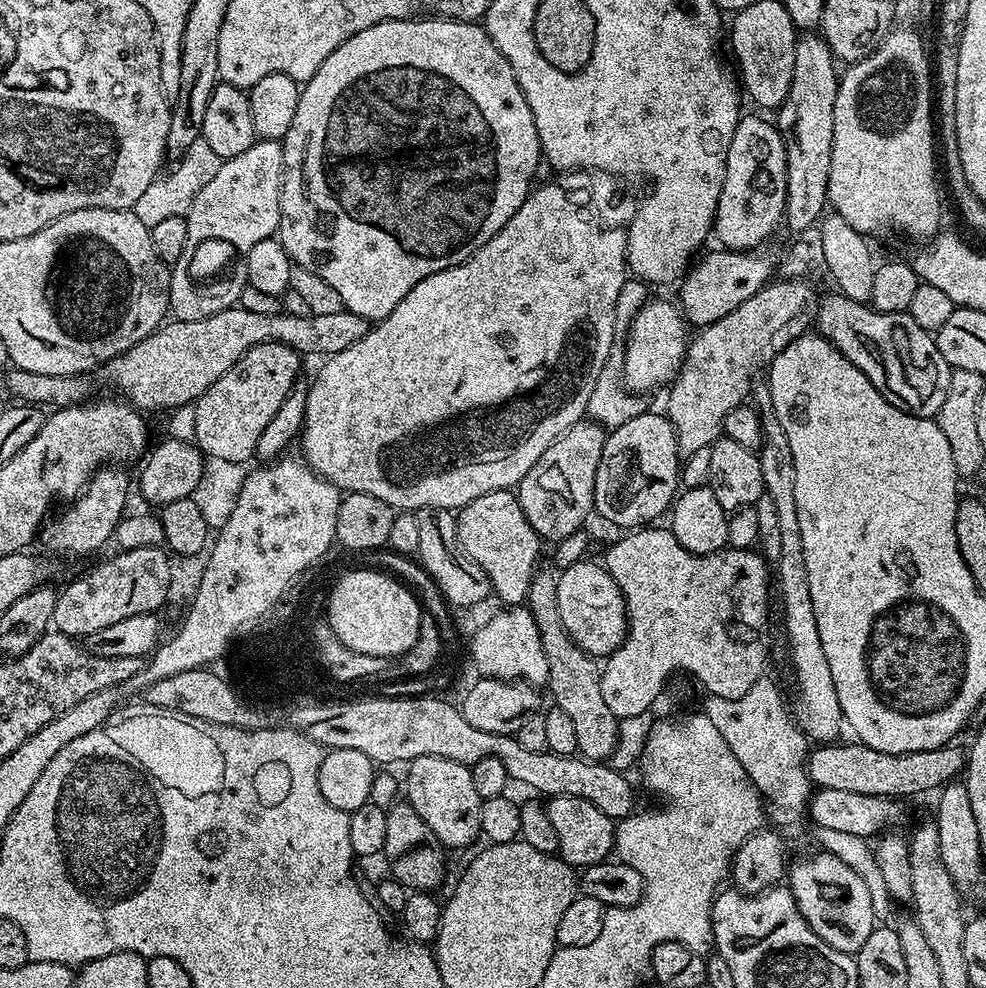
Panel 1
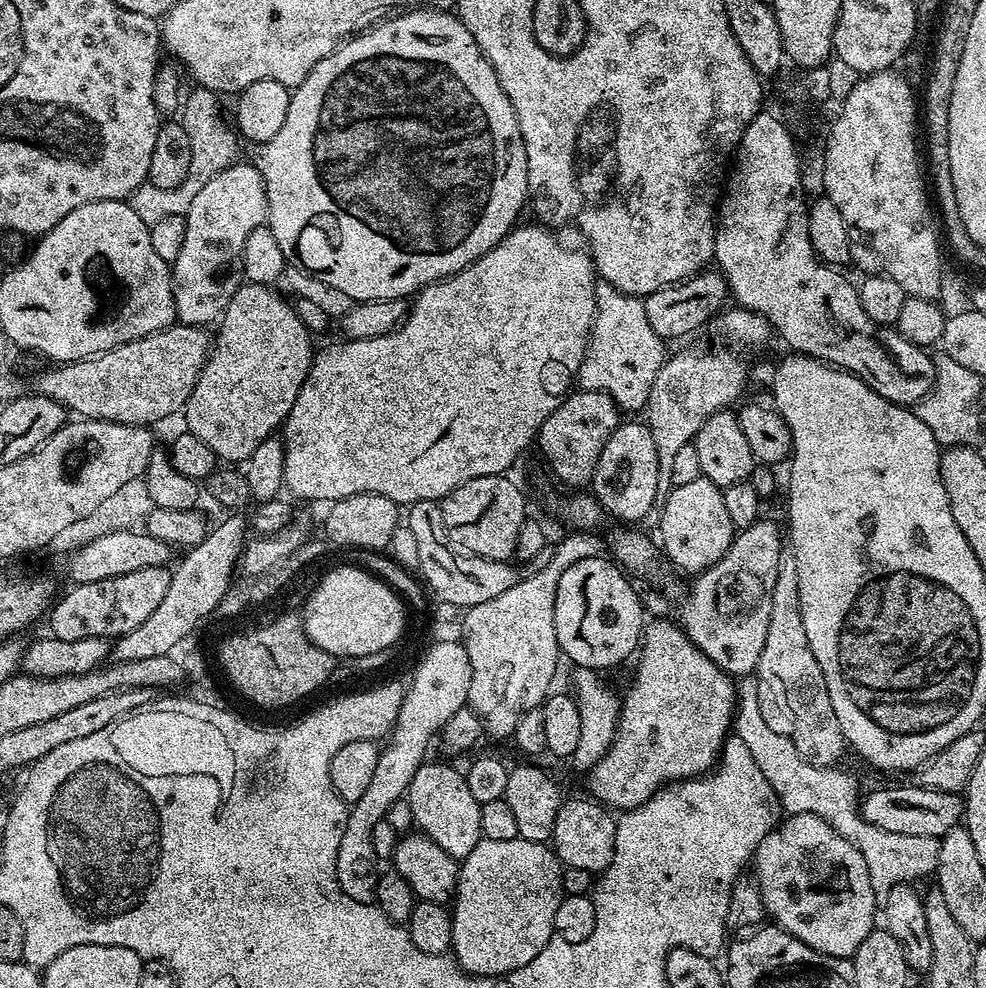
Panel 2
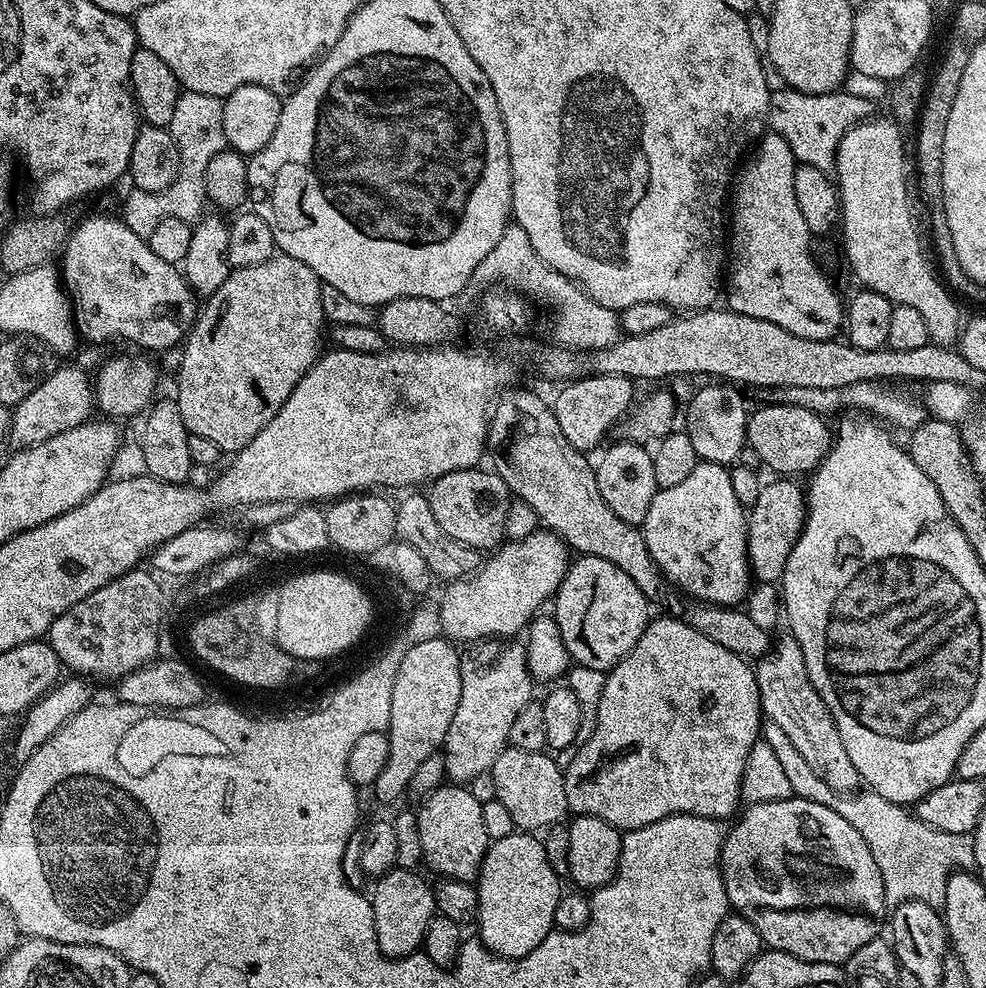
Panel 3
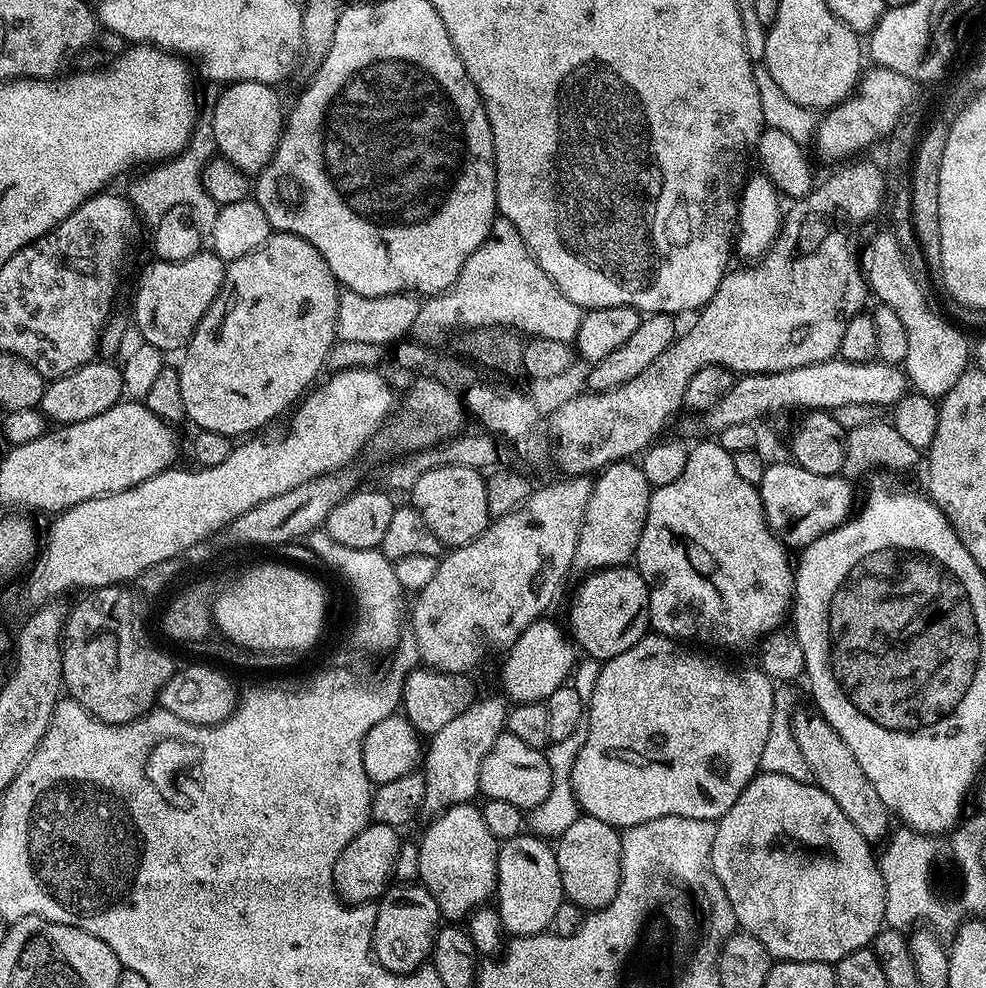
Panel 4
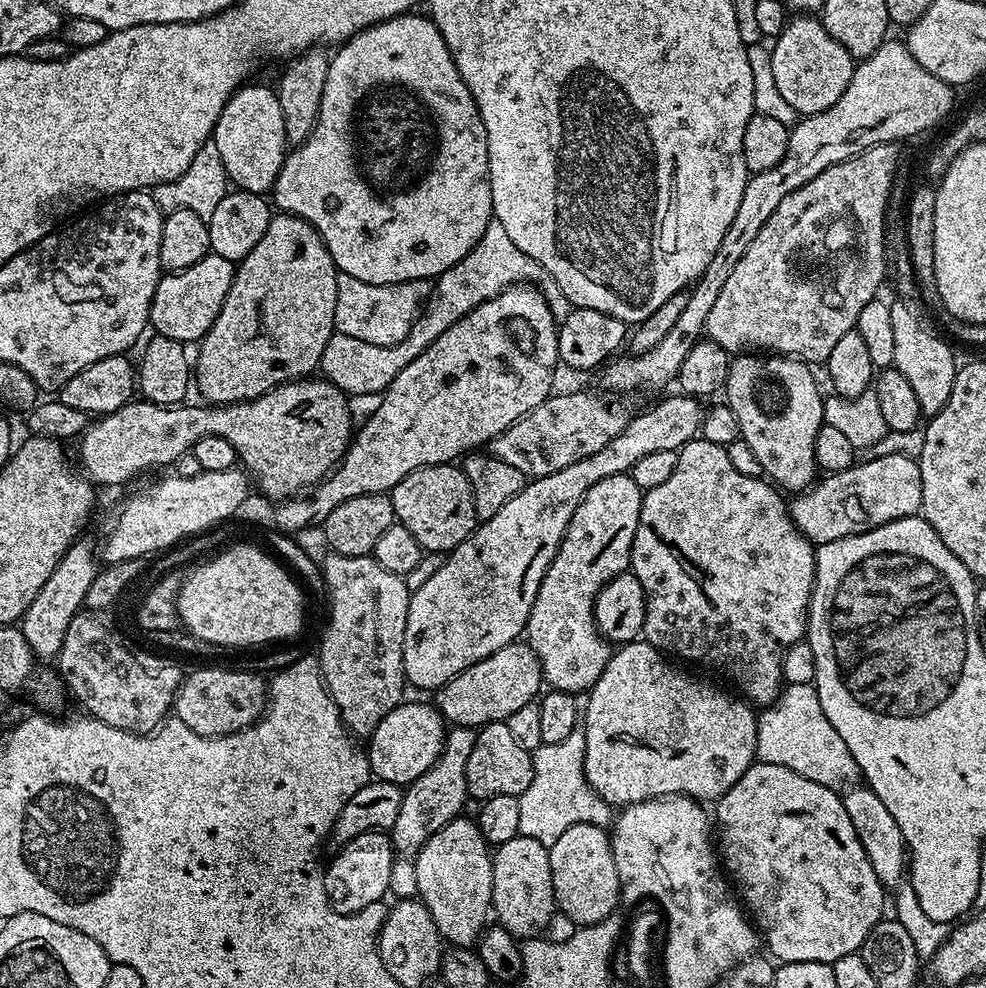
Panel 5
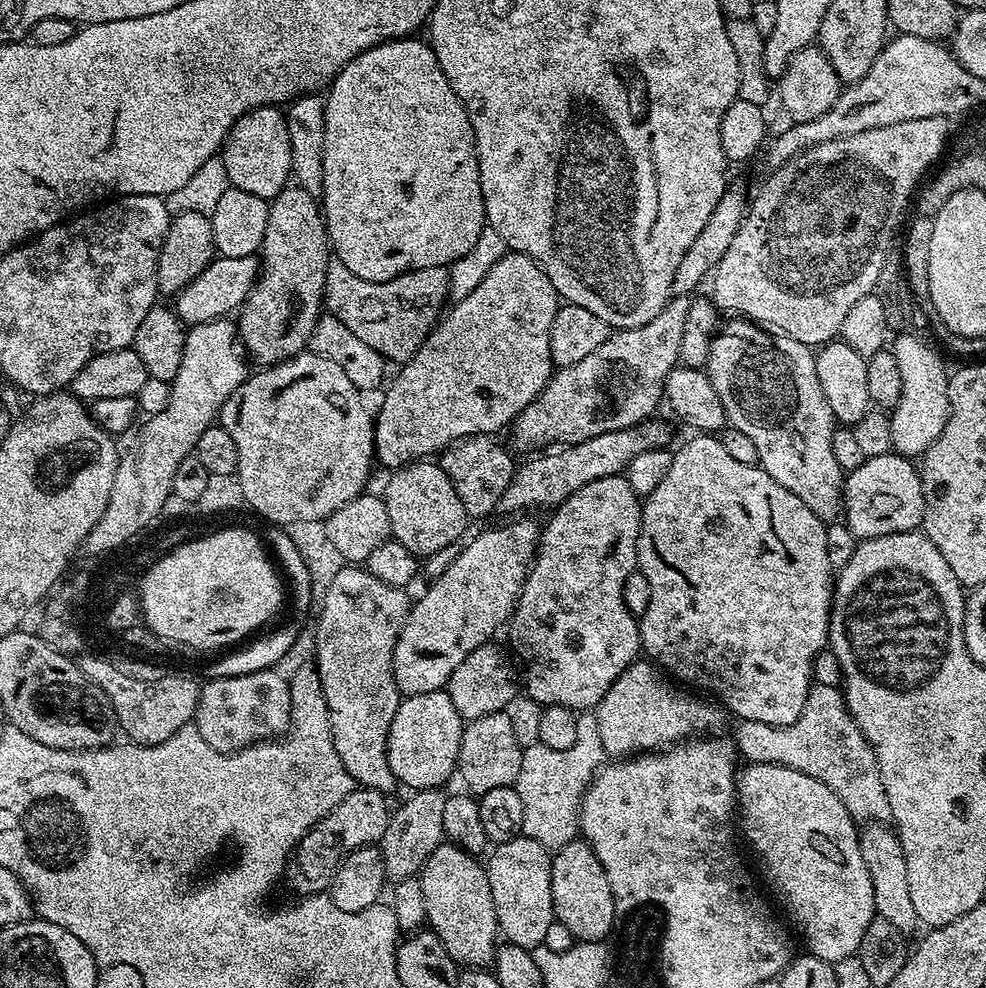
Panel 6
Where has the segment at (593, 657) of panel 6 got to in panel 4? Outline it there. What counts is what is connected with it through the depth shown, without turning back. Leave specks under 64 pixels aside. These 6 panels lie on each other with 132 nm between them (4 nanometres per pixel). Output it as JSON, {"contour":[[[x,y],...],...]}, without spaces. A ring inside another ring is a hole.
{"contour":[[[639,463],[610,464],[595,477],[590,502],[580,524],[580,537],[576,547],[577,569],[599,570],[627,565],[636,555],[636,547],[642,538],[642,526],[646,526],[646,514],[654,489],[646,482]]]}

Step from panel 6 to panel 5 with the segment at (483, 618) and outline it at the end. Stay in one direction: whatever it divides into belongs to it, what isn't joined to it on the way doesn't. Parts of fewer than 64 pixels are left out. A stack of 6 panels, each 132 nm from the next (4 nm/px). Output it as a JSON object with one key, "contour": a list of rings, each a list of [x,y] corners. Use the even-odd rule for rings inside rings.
{"contour":[[[675,394],[649,406],[629,419],[626,430],[618,434],[618,438],[610,438],[598,454],[590,454],[590,458],[582,458],[574,466],[566,466],[566,470],[558,470],[558,474],[535,477],[525,483],[524,489],[494,518],[483,521],[453,552],[447,553],[442,570],[434,574],[426,583],[411,593],[408,598],[406,614],[406,634],[404,635],[404,679],[416,688],[432,688],[439,690],[450,678],[462,674],[474,662],[482,662],[494,650],[502,650],[502,646],[515,644],[527,629],[530,610],[534,606],[534,598],[538,598],[538,586],[542,586],[542,578],[562,542],[568,529],[574,510],[578,510],[578,502],[594,486],[594,482],[602,482],[602,478],[610,478],[631,473],[634,462],[646,458],[646,454],[655,454],[657,450],[674,450],[697,439],[702,425],[701,401],[695,396]]]}

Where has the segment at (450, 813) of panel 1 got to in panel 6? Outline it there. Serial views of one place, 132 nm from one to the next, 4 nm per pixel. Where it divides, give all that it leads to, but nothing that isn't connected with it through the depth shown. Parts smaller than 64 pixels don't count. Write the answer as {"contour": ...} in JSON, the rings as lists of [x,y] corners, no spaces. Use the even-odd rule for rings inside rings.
{"contour":[[[441,842],[418,873],[426,898],[427,927],[436,933],[450,958],[460,966],[491,965],[498,947],[494,894],[490,894],[488,869],[478,861],[459,845]]]}

